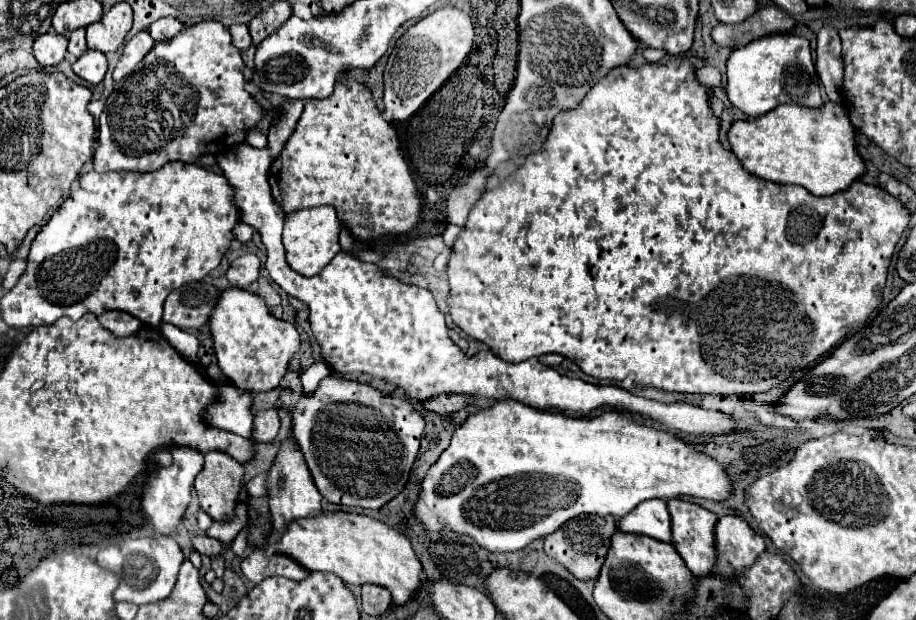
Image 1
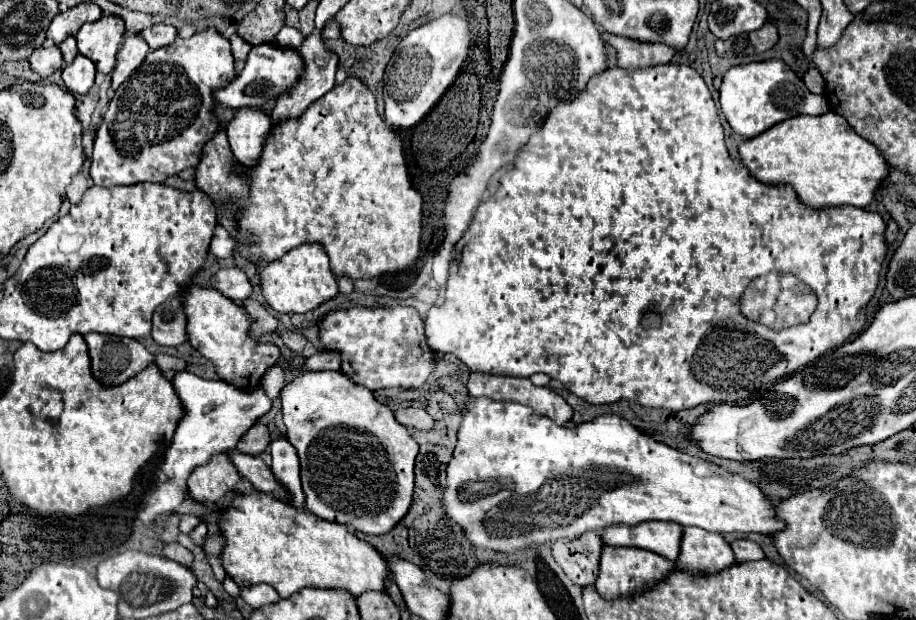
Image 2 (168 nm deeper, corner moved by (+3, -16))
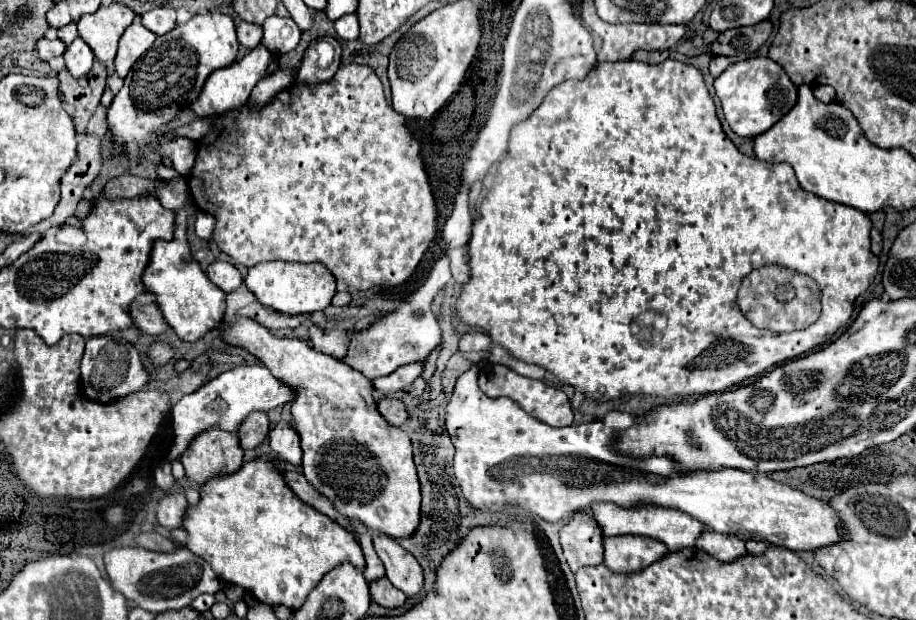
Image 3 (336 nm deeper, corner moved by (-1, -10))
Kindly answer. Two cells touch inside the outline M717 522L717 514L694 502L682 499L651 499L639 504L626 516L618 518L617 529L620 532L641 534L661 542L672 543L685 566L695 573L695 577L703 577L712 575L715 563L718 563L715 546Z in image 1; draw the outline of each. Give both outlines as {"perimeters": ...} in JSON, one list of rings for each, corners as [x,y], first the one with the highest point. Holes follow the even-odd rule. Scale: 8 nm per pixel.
{"perimeters":[[[[651,499],[639,504],[634,511],[617,519],[617,529],[672,543],[672,520],[667,501]]],[[[682,499],[668,500],[667,506],[672,520],[672,544],[685,566],[695,573],[695,577],[712,575],[715,563],[718,563],[715,546],[717,514],[699,504]]]]}

